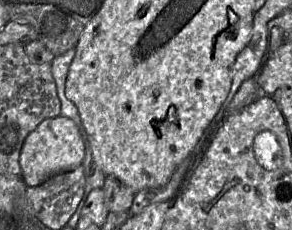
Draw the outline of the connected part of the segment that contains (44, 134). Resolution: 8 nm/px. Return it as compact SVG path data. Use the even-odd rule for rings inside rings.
M62 115L43 120L26 137L20 153L22 179L27 186L38 186L56 174L73 170L82 165L85 142L71 119Z

